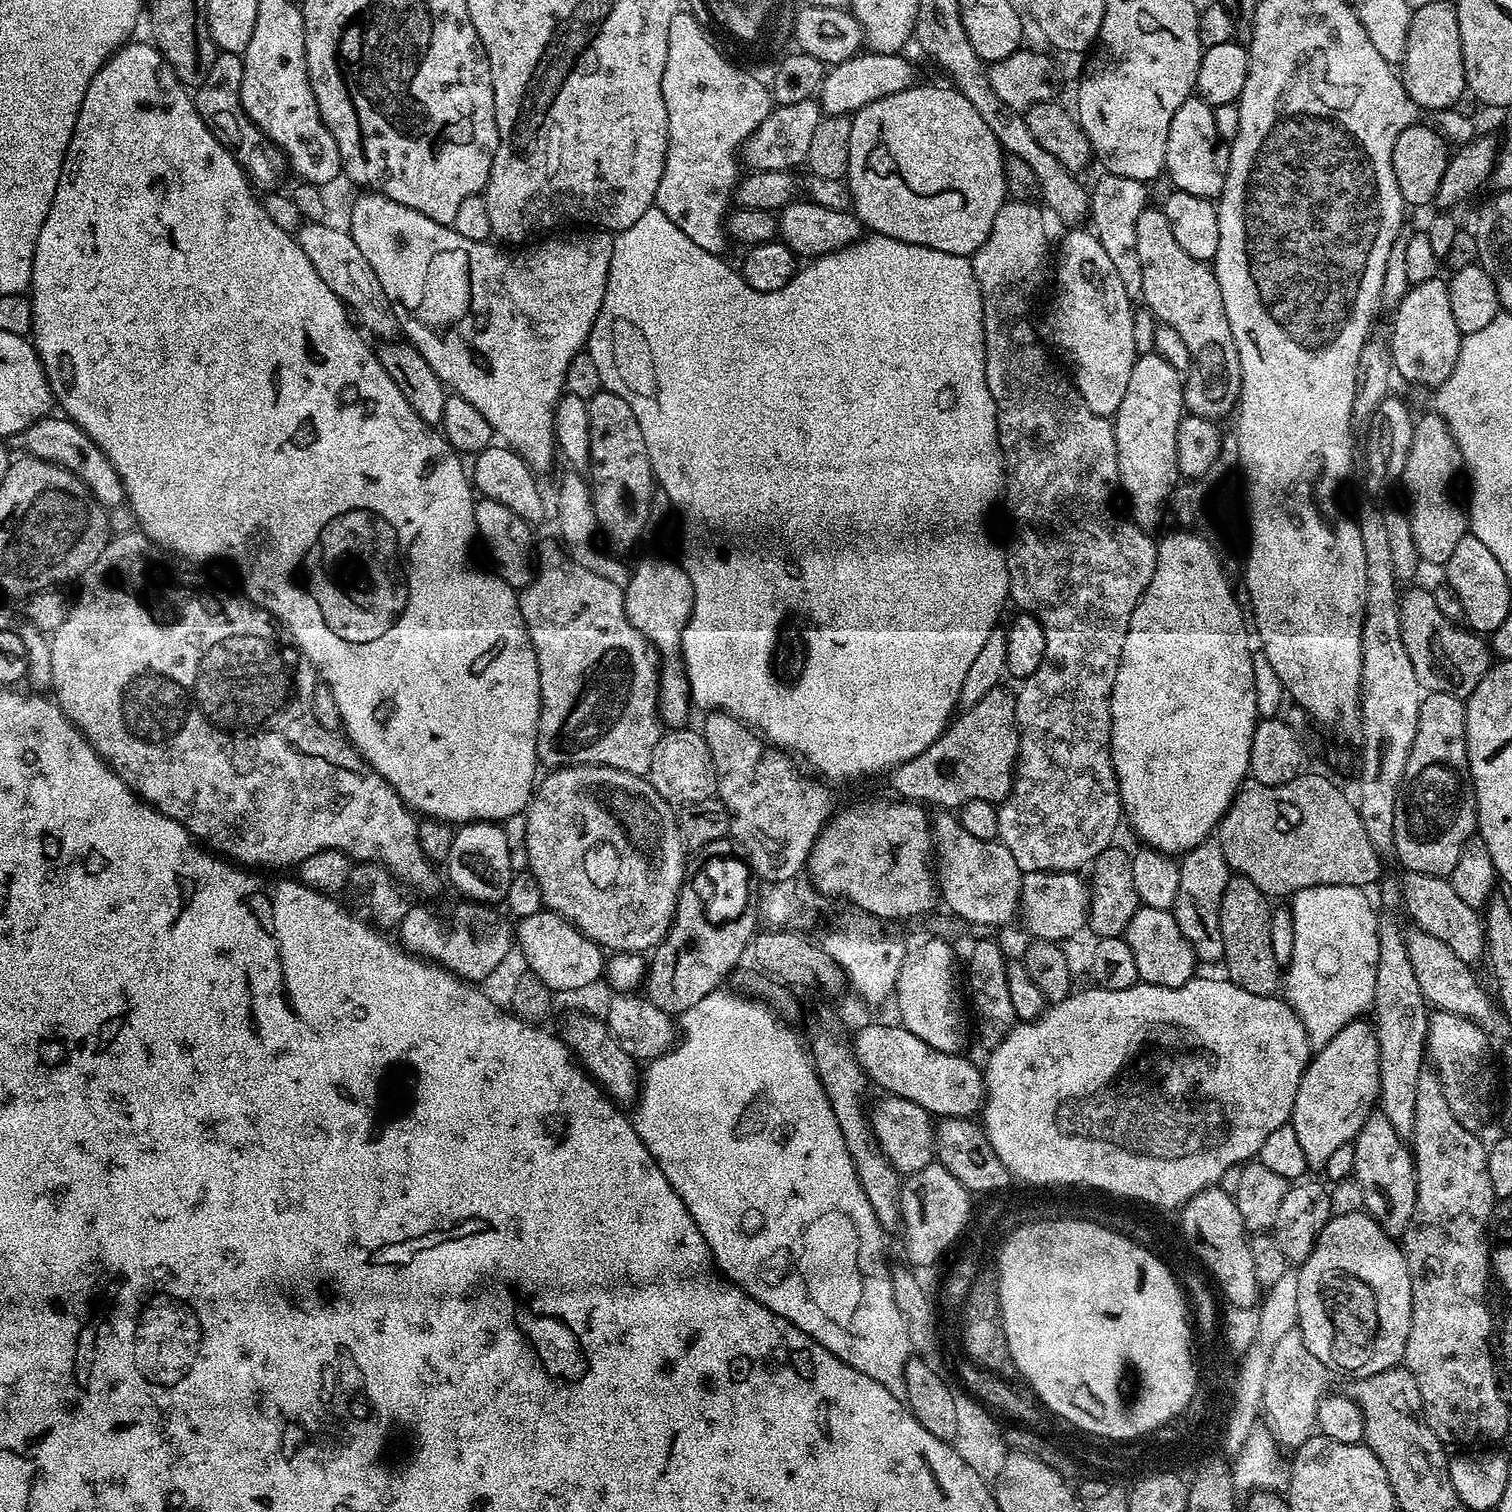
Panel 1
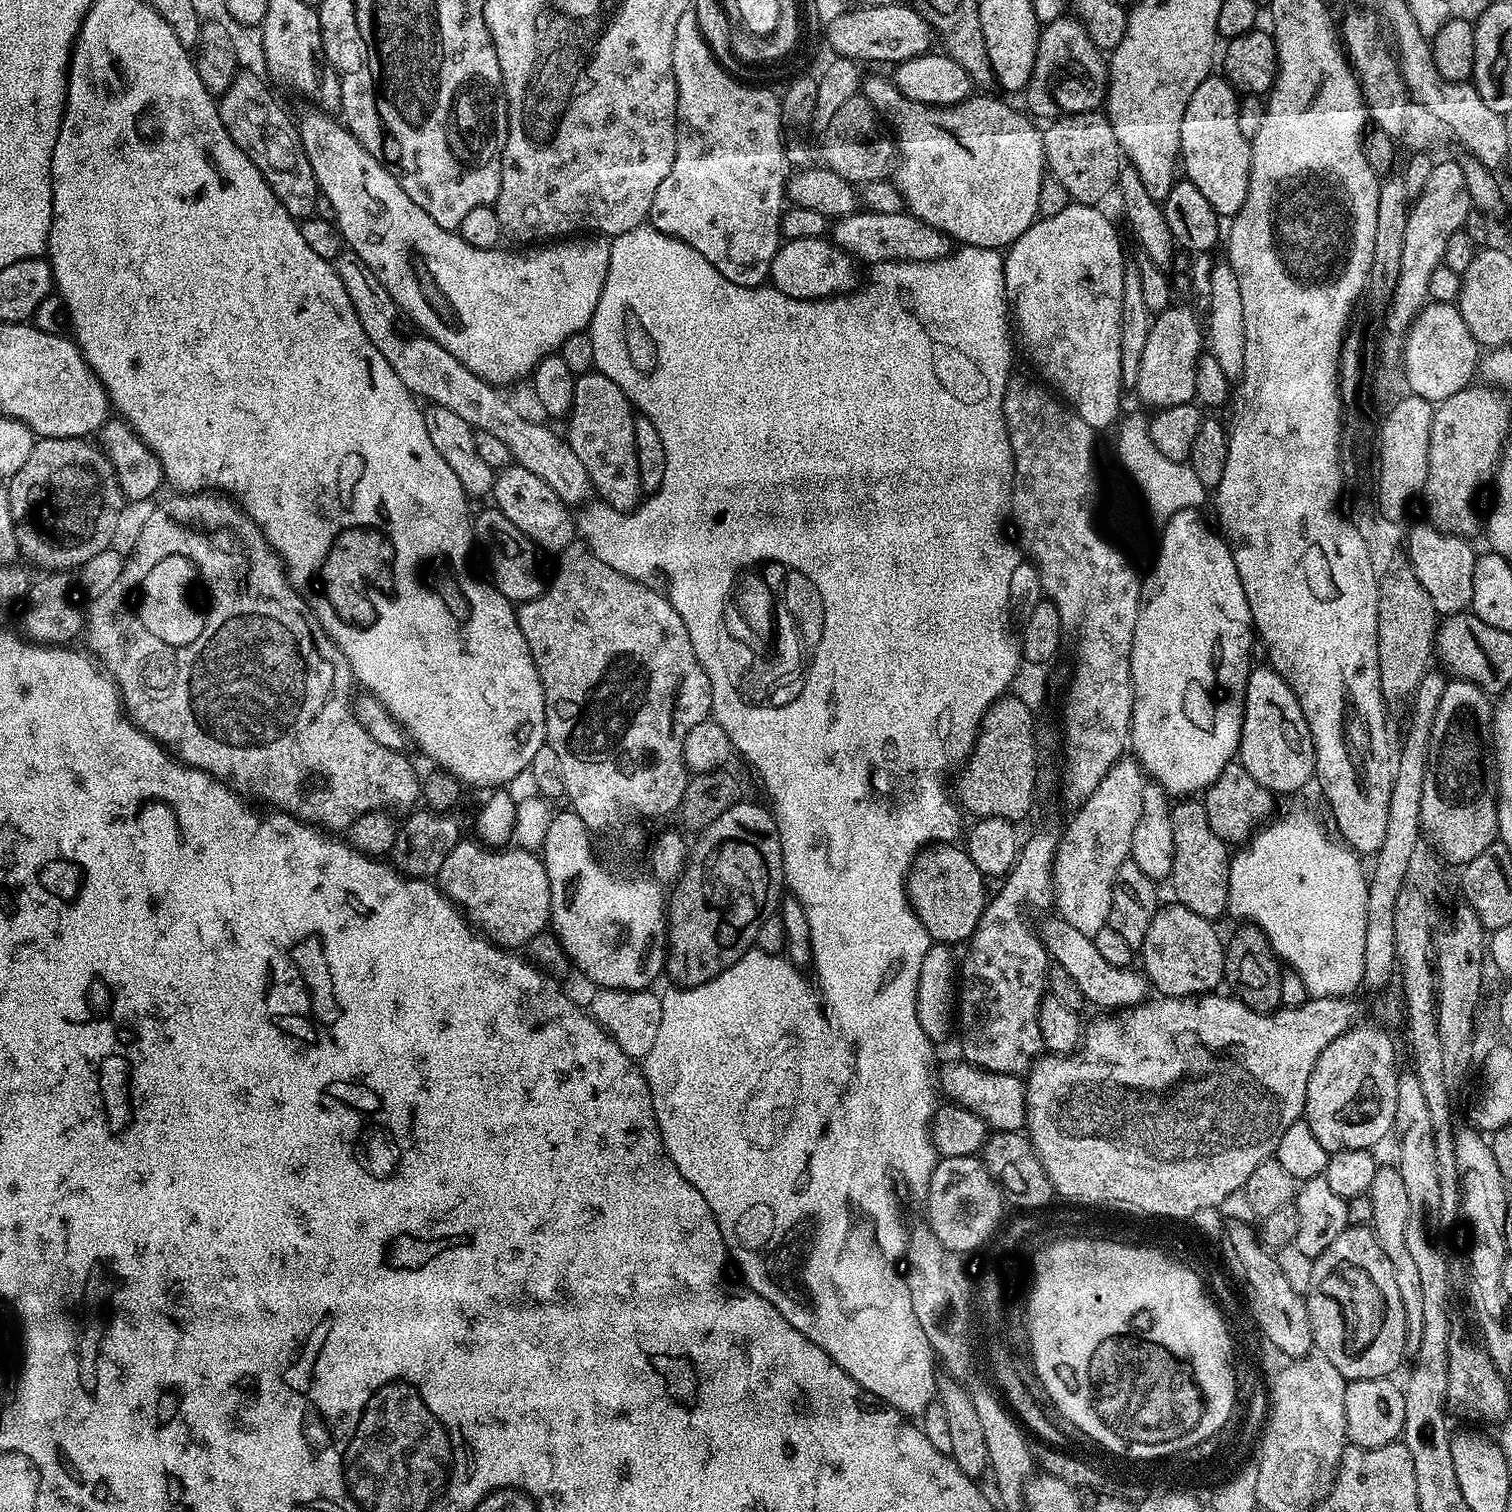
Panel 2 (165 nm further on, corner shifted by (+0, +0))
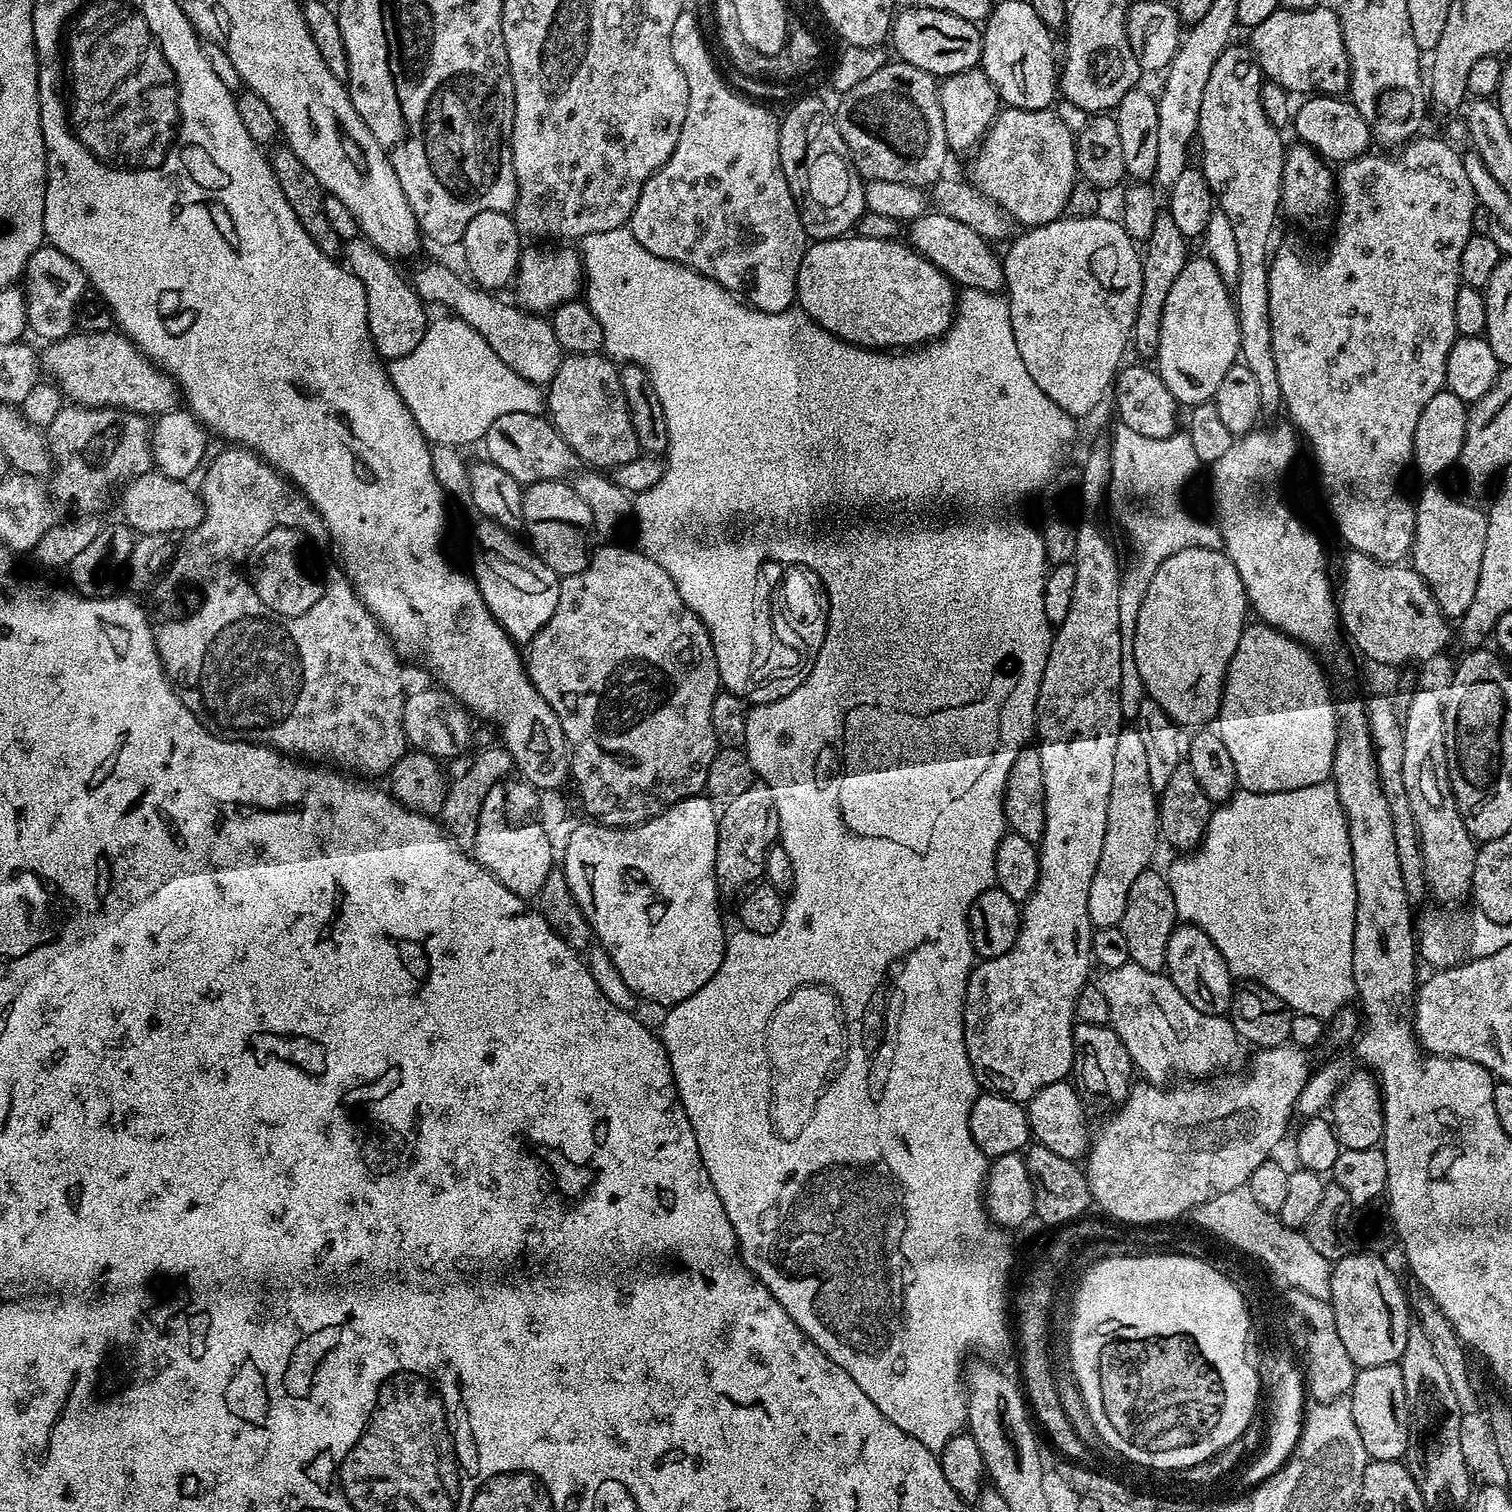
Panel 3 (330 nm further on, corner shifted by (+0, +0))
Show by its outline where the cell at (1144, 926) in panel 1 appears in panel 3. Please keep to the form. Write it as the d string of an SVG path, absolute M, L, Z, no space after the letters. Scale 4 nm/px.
M1184 922L1172 929L1170 940L1166 942L1164 968L1182 998L1186 998L1194 1010L1202 1010L1207 1016L1223 1016L1231 1009L1234 977L1214 942L1210 942L1198 926Z

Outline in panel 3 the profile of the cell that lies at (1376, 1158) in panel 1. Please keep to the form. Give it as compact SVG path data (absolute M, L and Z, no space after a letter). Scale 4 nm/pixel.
M1417 1322L1409 1323L1406 1350L1402 1350L1398 1363L1408 1407L1408 1449L1402 1463L1408 1467L1410 1478L1414 1478L1425 1501L1444 1500L1447 1496L1452 1500L1467 1501L1474 1491L1474 1483L1464 1457L1464 1440L1460 1437L1462 1411L1444 1367L1441 1367L1441 1360L1437 1359Z

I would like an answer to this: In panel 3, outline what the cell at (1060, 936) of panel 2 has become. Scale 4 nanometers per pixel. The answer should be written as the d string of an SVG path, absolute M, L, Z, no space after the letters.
M1129 962L1126 966L1109 968L1099 974L1098 987L1109 1006L1110 1027L1118 1034L1122 1046L1126 1046L1126 1054L1130 1054L1133 1069L1139 1075L1141 1072L1144 1075L1141 1077L1147 1083L1167 1085L1172 1071L1185 1072L1188 1078L1208 1078L1211 1072L1231 1069L1228 1067L1239 1058L1242 1041L1236 1035L1231 1019L1227 1015L1207 1016L1202 1014L1202 1010L1194 1010L1194 1006L1182 998L1172 979L1163 971L1142 970L1142 966Z

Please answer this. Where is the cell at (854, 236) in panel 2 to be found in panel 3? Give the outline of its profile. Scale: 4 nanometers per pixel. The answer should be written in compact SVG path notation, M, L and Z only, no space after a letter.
M929 210L923 216L911 221L906 228L907 243L915 252L922 254L922 258L926 258L939 272L944 273L953 285L959 286L961 289L977 288L978 290L986 290L987 292L1000 292L1004 288L1004 266L1001 257L996 256L996 252L989 241L982 238L982 234L974 234L974 230L970 230L970 226L950 218L946 214Z

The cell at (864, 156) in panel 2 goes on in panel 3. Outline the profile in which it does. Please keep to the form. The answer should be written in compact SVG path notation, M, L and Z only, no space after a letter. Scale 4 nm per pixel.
M885 62L881 68L874 70L874 74L870 74L870 78L858 82L852 89L839 97L840 105L834 108L836 125L842 134L842 138L846 142L852 164L865 181L881 180L882 182L906 182L907 184L912 184L915 188L924 188L925 186L935 184L937 180L945 175L944 163L947 162L948 156L950 157L948 139L946 138L946 126L942 118L938 80L937 77L930 75L926 70L918 70L918 66L910 66L903 62L895 63L896 64Z

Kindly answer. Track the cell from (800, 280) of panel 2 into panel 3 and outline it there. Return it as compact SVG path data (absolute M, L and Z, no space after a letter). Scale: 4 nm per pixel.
M849 234L836 240L817 240L805 247L802 266L798 266L796 300L799 307L818 326L860 348L912 350L940 339L956 315L957 299L958 292L952 281L899 239L881 242L878 238Z

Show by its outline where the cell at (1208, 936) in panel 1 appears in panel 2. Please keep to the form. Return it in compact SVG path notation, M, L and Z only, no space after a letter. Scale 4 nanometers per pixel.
M1184 798L1173 803L1173 834L1174 834L1174 858L1170 875L1170 883L1176 891L1175 899L1194 914L1202 914L1202 918L1215 921L1216 916L1224 916L1228 906L1228 883L1230 882L1230 848L1225 844L1214 830L1210 830L1210 818L1206 818L1206 810L1203 803L1196 798Z

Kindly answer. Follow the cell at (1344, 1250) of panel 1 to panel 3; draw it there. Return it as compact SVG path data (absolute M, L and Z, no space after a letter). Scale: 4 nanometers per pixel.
M1357 1251L1357 1256L1345 1254L1332 1264L1328 1300L1334 1310L1338 1338L1346 1346L1346 1354L1357 1369L1395 1364L1406 1350L1406 1334L1410 1323L1409 1301L1400 1289L1394 1273L1380 1256L1371 1251Z

